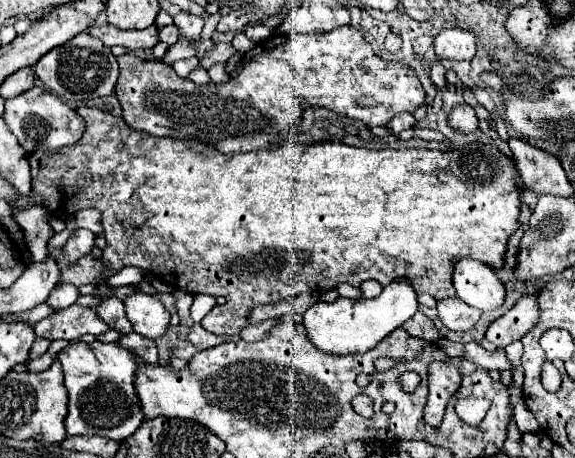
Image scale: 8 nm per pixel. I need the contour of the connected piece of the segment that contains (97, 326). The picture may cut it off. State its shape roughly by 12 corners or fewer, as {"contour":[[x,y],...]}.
{"contour":[[70,306],[34,324],[36,336],[70,342],[110,326],[96,310]]}

